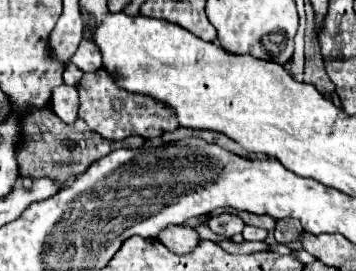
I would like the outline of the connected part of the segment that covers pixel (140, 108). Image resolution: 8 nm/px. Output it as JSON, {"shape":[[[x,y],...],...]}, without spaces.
{"shape":[[[103,68],[83,74],[77,88],[81,98],[79,118],[85,120],[93,132],[101,134],[107,140],[123,140],[129,136],[157,138],[179,128],[179,122],[175,122],[175,114],[171,114],[171,110],[167,110],[163,102],[155,102],[153,98],[147,98],[143,94],[127,94],[127,90],[119,90],[111,74],[107,74],[107,70]]]}

